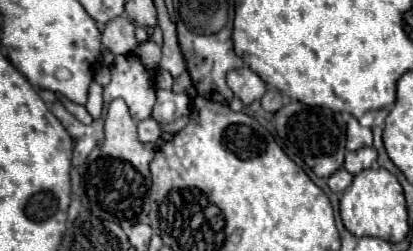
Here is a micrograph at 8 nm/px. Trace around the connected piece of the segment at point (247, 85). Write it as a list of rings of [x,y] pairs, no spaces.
[[[249,67],[231,71],[227,75],[227,83],[233,89],[235,97],[239,97],[245,105],[249,105],[255,99],[261,99],[263,93],[267,91],[265,81],[261,81],[261,77],[257,77],[257,73],[253,73]]]

